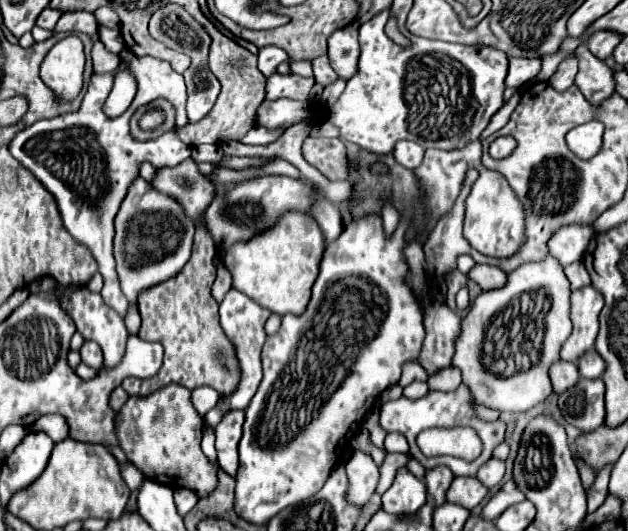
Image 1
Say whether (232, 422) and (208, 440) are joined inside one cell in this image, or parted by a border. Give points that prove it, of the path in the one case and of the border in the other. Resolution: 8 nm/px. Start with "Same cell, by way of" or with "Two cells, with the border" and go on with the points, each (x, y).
Two cells, with the border (214, 432), (215, 447), (218, 453), (217, 462)

